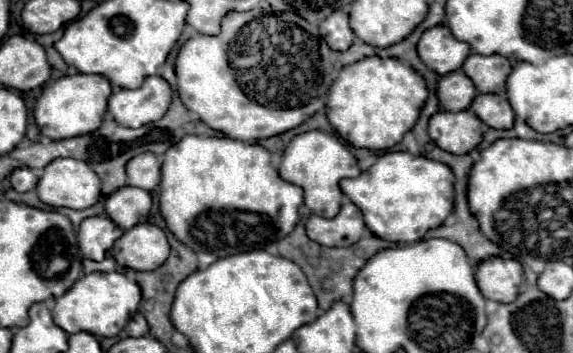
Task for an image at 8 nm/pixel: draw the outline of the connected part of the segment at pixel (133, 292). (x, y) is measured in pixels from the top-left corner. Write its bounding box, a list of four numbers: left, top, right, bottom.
[53,273,141,337]

